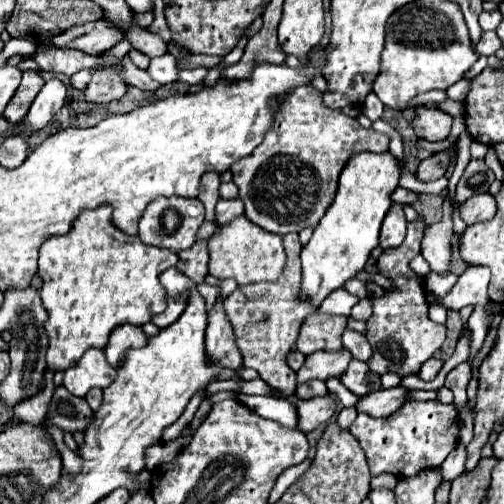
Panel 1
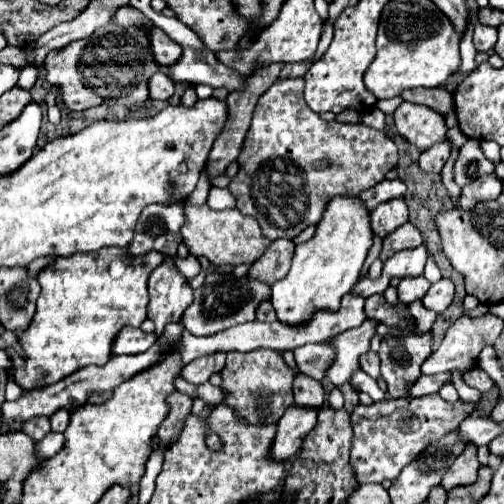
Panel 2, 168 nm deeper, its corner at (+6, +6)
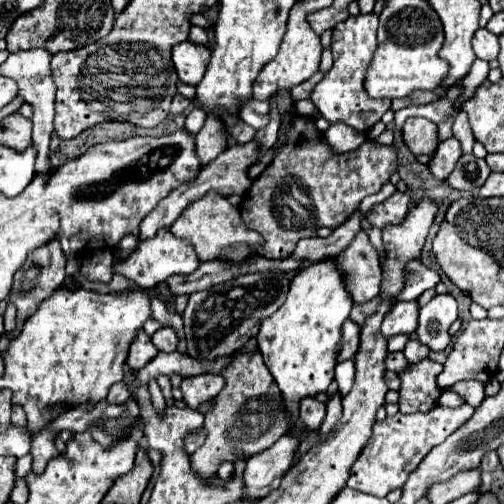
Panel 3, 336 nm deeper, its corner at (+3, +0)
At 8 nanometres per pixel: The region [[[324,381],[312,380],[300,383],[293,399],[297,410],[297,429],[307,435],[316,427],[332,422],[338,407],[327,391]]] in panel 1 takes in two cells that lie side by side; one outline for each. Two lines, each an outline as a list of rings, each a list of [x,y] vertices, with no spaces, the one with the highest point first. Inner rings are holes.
[[[312,380],[306,383],[300,383],[296,389],[296,398],[302,400],[314,399],[314,397],[324,397],[330,395],[327,391],[327,385],[324,381]]]
[[[330,395],[309,400],[296,398],[293,399],[293,402],[297,410],[297,429],[305,435],[316,427],[332,422],[338,411],[338,407]]]

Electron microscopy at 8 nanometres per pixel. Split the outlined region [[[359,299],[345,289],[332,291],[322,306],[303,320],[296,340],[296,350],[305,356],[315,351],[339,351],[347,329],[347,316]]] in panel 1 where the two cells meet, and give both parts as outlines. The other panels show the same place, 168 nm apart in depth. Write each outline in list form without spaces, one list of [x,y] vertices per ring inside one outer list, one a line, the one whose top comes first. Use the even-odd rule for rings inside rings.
[[[342,288],[332,291],[332,293],[324,299],[322,306],[319,306],[317,310],[328,314],[349,316],[352,307],[356,305],[358,301],[359,299],[355,295],[351,295],[349,291],[345,291],[345,289]]]
[[[312,311],[303,320],[296,340],[296,350],[305,356],[315,351],[339,351],[342,336],[347,329],[347,316]]]

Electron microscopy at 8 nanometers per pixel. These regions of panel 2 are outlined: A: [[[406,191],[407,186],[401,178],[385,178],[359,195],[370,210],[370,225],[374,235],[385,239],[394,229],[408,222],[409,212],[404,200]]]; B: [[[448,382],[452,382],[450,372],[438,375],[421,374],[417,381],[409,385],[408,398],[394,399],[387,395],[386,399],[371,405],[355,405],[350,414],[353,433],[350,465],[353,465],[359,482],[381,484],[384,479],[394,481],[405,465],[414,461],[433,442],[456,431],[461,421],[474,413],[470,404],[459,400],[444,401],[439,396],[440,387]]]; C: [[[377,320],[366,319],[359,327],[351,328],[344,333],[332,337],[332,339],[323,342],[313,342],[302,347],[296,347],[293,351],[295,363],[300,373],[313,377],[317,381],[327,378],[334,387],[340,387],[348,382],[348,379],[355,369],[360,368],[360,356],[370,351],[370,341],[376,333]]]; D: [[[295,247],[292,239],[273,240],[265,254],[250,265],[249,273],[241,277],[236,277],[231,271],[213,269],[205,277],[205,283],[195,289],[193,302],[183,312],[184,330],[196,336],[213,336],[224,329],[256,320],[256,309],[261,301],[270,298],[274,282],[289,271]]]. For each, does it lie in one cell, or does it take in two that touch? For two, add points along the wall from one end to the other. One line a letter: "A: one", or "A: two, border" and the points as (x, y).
A: two, border (403, 198), (399, 196), (384, 200), (370, 210)
B: two, border (437, 392), (422, 396), (408, 397)
C: two, border (327, 341), (332, 348), (333, 355), (331, 362), (324, 370), (325, 377)
D: two, border (246, 275), (262, 281), (270, 289)

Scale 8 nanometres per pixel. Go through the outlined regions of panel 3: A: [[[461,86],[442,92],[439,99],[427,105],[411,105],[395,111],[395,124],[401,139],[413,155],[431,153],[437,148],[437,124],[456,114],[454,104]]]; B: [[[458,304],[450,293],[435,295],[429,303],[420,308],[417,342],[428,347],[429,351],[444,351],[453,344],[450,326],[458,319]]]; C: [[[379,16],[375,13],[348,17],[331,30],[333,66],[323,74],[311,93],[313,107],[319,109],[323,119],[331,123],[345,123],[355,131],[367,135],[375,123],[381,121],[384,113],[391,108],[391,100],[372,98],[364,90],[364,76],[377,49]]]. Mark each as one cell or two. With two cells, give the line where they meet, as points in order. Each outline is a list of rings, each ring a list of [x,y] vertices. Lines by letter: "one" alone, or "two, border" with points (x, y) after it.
A: two, border (436, 124), (424, 116), (410, 116), (400, 129)
B: one
C: one

